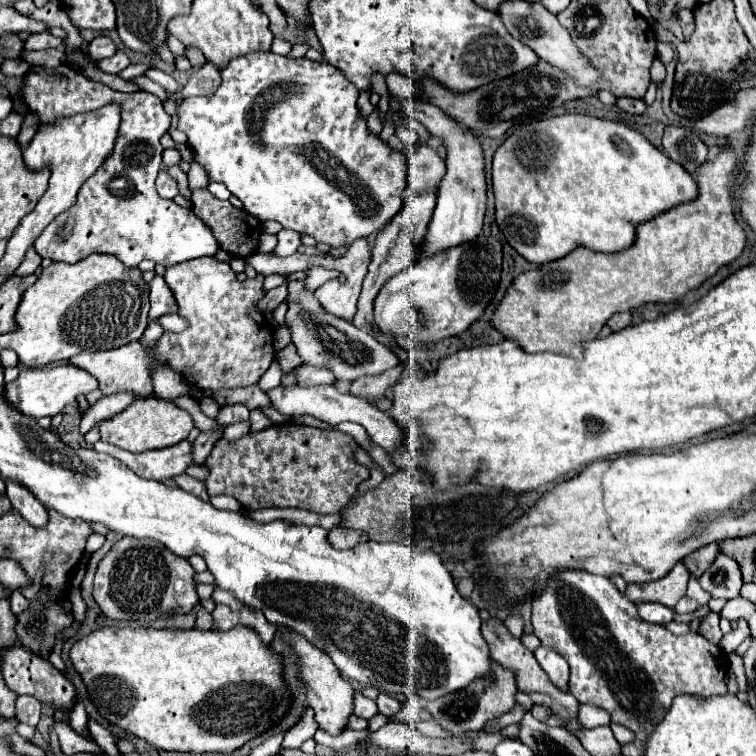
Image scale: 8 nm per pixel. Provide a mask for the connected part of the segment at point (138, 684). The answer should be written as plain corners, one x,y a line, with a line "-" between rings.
103,627
94,630
92,634
80,638
72,648
70,648
70,660
74,670
80,674
82,682
86,684
86,690
98,708
100,716
106,718
110,724
122,728
124,732
130,732
154,748
160,750
180,750
180,752
198,752
198,754
208,754
208,752
232,752
240,748
244,742
248,742
252,736
268,730
274,726
286,712
290,696
288,690
284,688
282,682
282,664
280,658
260,642
254,630
250,628
232,628
230,632
216,632
216,630
154,630
154,628
119,628

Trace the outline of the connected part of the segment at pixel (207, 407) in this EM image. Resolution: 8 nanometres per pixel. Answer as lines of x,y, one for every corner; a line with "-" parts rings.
206,396
206,398
200,398
198,400
198,404
200,404
200,410
208,416
208,418
212,418
212,420
216,420
216,416
218,416
218,410
220,410
220,404
214,400
214,398
210,398
210,396

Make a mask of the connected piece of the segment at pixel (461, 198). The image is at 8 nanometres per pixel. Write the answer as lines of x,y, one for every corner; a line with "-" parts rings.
398,100
402,114
418,120
432,136
442,138
446,144
446,174
438,186
438,202
428,224
426,236
420,244
420,258
436,256
436,252
444,252
448,248
456,248
460,244
472,242
482,232
482,220
486,212
486,180
484,180
484,156
476,136
462,126
458,126
450,116
446,116
440,108
424,102
424,100

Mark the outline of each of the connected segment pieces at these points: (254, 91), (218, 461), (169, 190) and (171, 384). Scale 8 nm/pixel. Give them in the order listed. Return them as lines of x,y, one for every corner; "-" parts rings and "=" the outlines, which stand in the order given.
252,52
246,56
240,56
232,60
222,70
222,84
212,96
196,96
196,98
184,98
178,108
178,130
182,130
188,136
188,146
192,148
194,160
204,166
208,172
208,178
214,182
226,184
226,188
240,198
244,204
244,210
252,216
256,216
260,222
276,220
284,228
306,232
316,238
316,242
324,242
330,248
342,248
352,244
358,238
370,238
382,232
384,226
390,224
390,220
400,212
402,208
402,194
406,190
406,166
408,160
400,150
390,148
386,142
382,142
378,136
374,136
368,130
368,124
364,116
360,116
360,110
356,106
358,100
358,88
338,70
332,68
328,62
310,62
308,58
286,58
274,52
=
294,422
272,424
232,444
220,440
206,460
206,466
210,466
206,488
210,488
210,496
234,496
250,510
276,506
336,514
348,504
356,486
370,476
370,470
356,462
356,448
358,442
352,436
334,428
322,430
=
164,168
160,170
160,174
158,174
158,178
156,178
156,190
158,190
158,194
160,194
162,198
168,198
168,200
172,200
172,198
178,194
176,180
174,180
=
154,364
152,366
152,379
154,382
154,394
166,402
172,402
180,396
192,396
188,394
188,386
184,378
166,364

